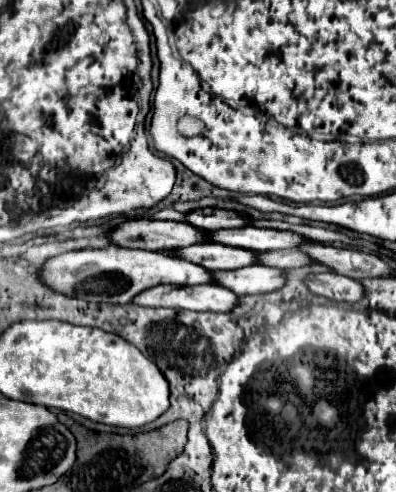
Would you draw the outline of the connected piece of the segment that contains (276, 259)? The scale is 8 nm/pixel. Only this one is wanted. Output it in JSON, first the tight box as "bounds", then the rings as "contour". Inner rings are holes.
{"bounds":[257,250,313,268],"contour":[[[275,250],[275,252],[265,252],[257,256],[257,264],[261,266],[271,266],[271,268],[297,268],[297,266],[307,266],[313,264],[307,256],[303,256],[299,250]]]}

